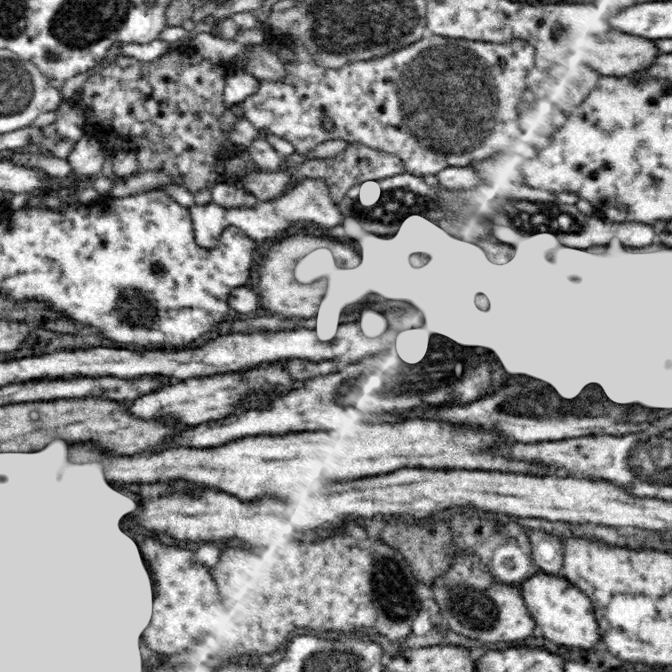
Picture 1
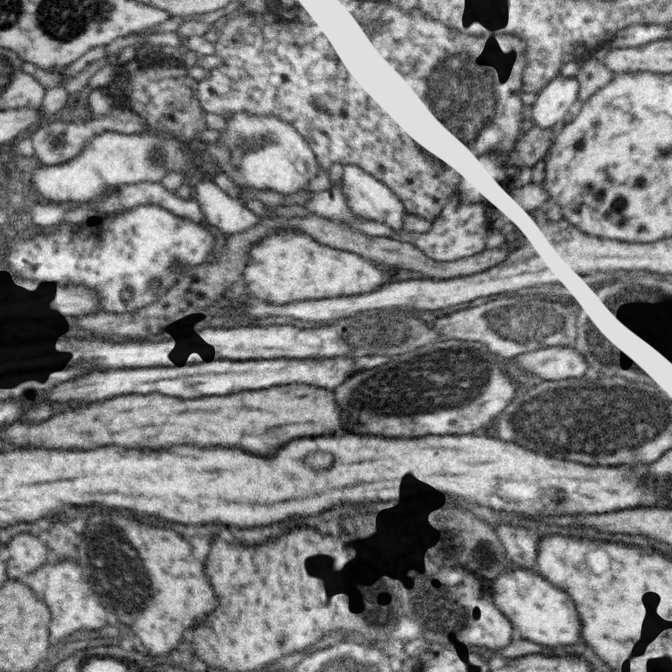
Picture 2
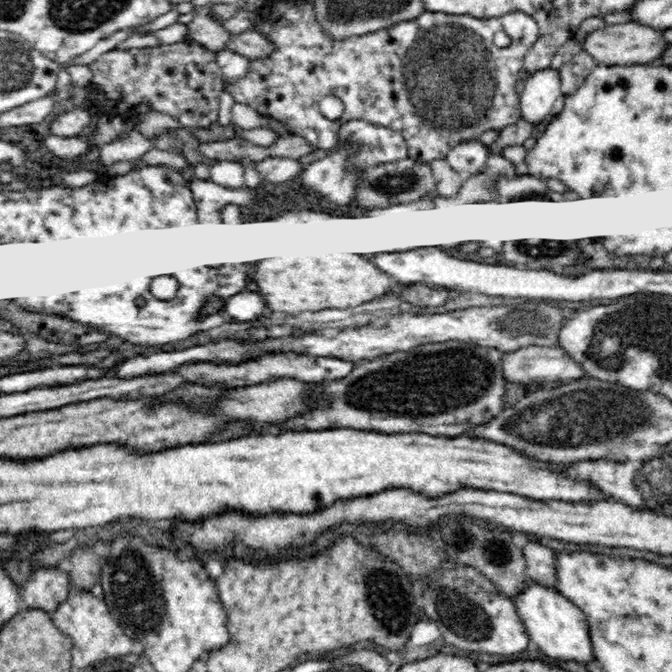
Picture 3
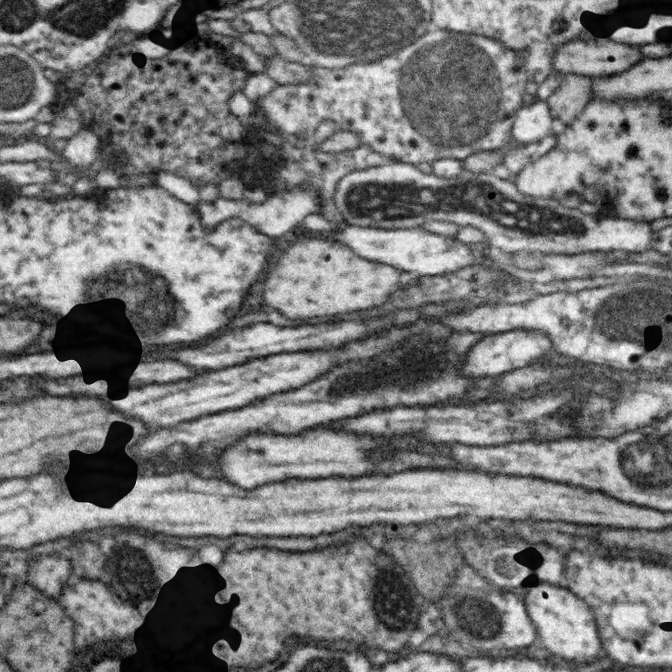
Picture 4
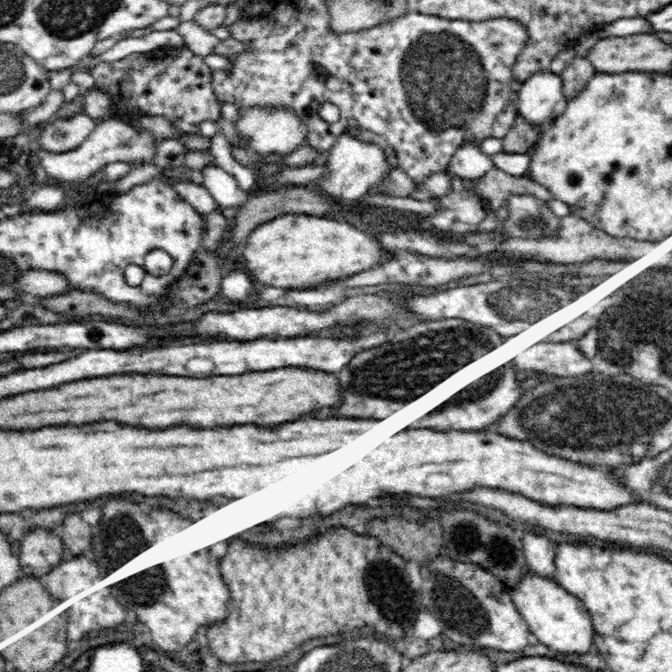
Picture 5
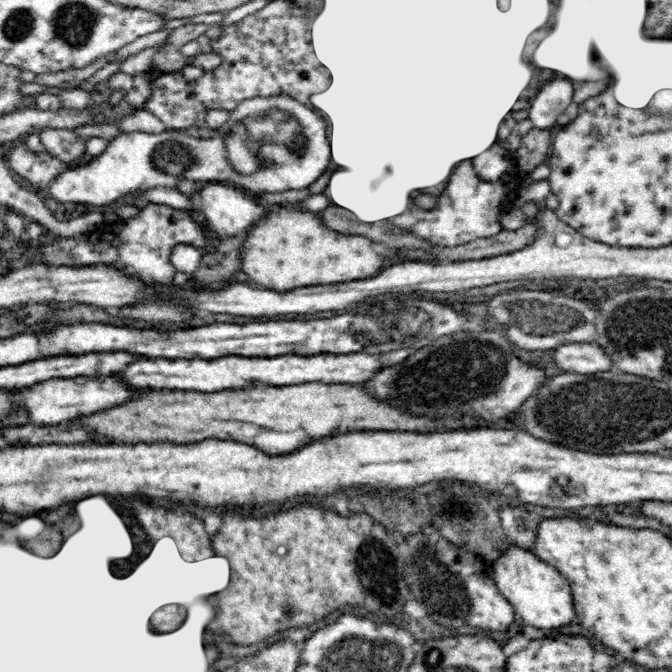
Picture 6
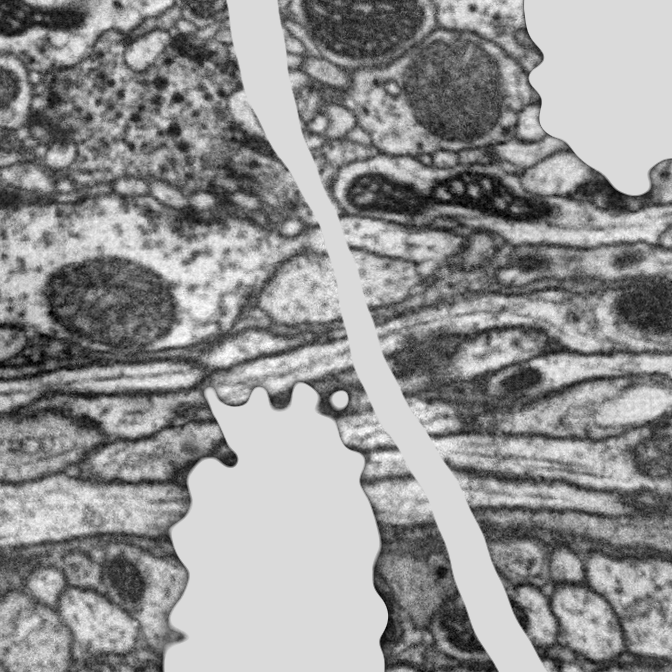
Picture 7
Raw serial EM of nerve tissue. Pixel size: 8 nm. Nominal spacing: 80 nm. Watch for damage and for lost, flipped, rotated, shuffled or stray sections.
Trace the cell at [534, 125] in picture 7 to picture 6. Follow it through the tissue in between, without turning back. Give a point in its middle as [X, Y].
[547, 106]

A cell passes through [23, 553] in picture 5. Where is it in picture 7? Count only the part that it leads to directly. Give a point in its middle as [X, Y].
[46, 583]

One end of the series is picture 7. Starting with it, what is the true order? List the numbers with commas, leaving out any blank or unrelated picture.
7, 4, 1, 3, 5, 2, 6

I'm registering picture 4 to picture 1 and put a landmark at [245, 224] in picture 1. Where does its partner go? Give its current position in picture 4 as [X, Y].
[248, 219]

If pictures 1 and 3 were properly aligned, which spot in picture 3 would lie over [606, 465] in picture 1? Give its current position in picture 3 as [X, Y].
[605, 483]

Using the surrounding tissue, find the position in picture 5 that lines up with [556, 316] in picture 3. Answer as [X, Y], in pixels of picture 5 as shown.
[551, 295]

